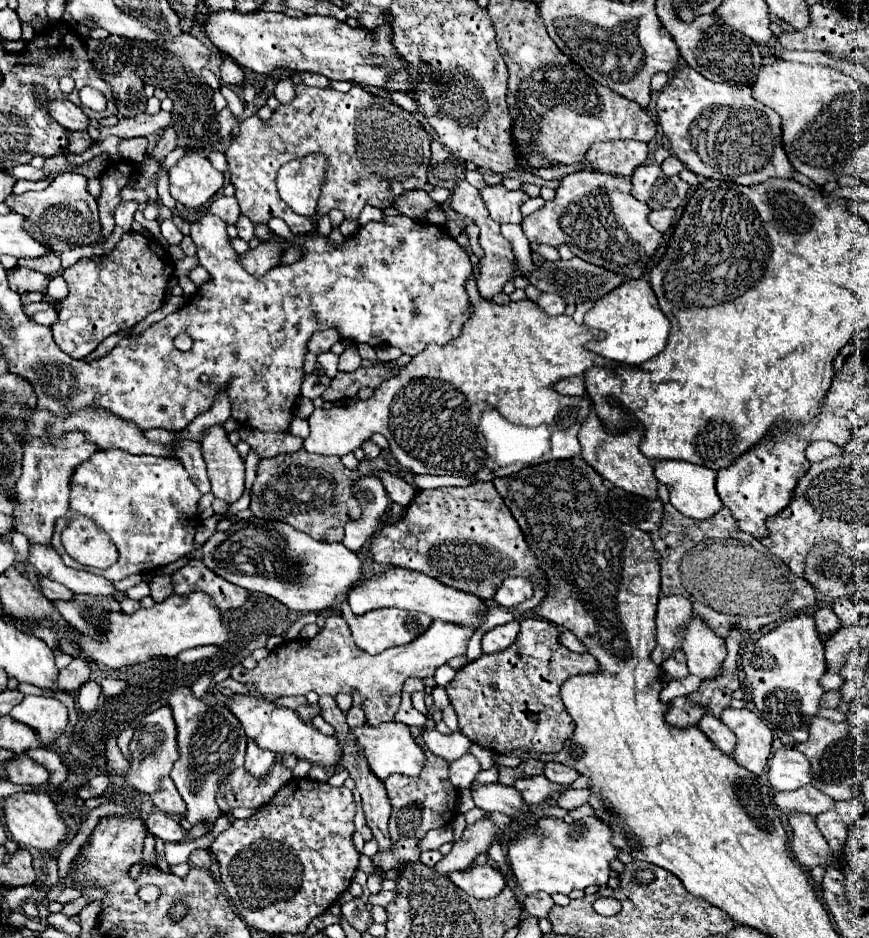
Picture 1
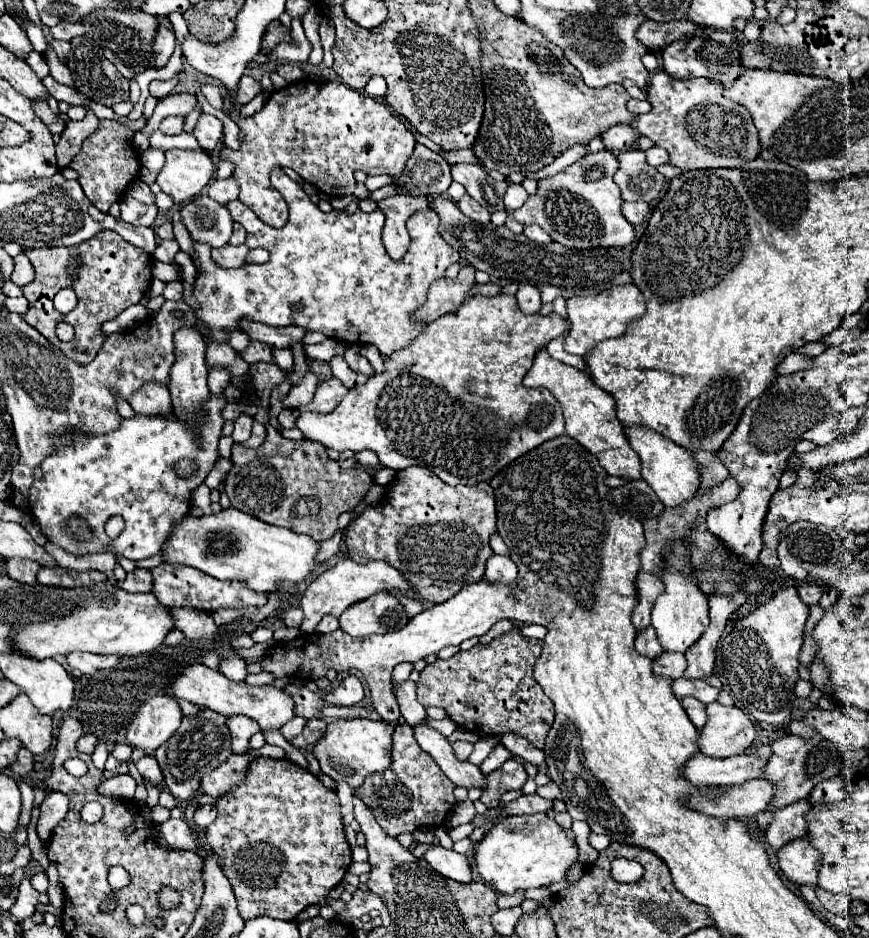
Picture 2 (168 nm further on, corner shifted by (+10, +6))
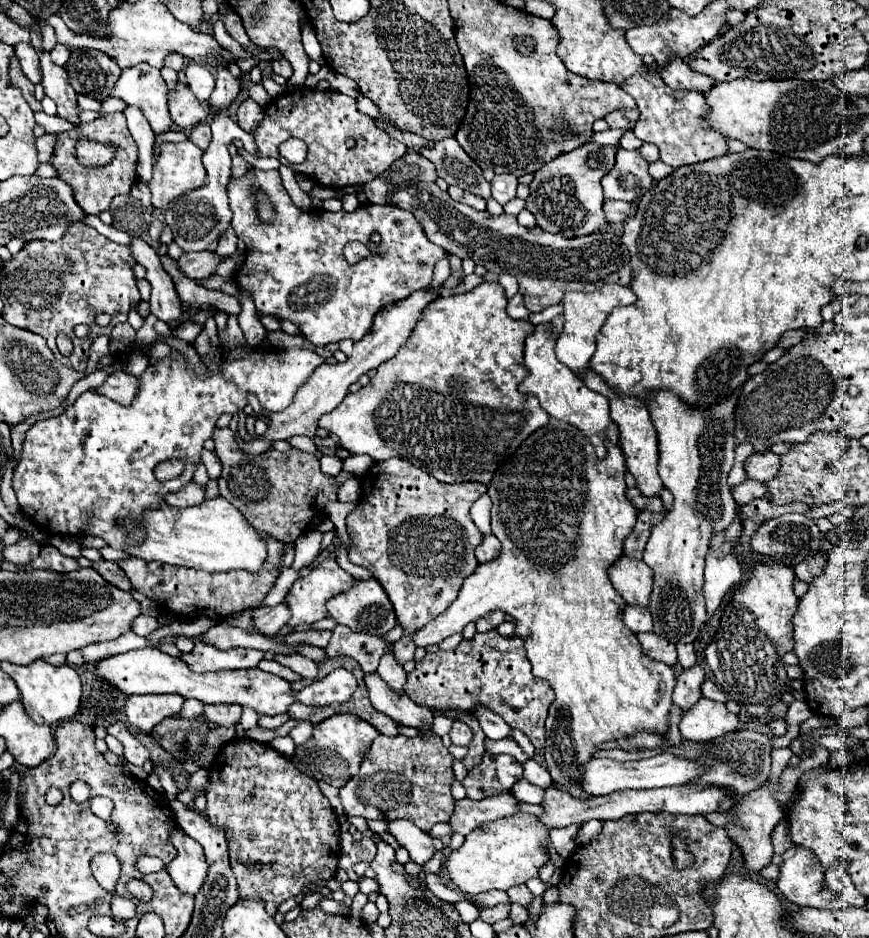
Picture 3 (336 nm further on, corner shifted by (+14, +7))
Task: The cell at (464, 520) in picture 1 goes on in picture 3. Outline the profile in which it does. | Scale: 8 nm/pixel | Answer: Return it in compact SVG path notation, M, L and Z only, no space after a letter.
M402 459L372 465L362 477L360 503L346 517L352 541L348 557L374 573L394 605L396 619L404 627L402 639L392 647L400 665L412 661L416 651L408 635L440 615L456 599L460 583L478 567L474 549L482 533L470 519L470 507L484 493L482 483L440 483Z

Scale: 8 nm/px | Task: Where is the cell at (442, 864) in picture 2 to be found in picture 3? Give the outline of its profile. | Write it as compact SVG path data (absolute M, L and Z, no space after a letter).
M390 821L388 829L400 841L400 845L410 851L410 859L414 863L424 865L434 857L436 853L434 843L432 843L434 839L422 829L414 827L410 821Z

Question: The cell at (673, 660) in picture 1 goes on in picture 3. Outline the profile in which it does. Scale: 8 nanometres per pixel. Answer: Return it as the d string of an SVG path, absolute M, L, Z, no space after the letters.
M626 607L624 611L624 623L626 627L638 635L638 633L652 633L652 615L648 609L634 609L634 607Z

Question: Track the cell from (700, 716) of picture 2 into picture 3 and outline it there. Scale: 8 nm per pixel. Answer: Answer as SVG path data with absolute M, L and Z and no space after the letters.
M700 665L680 671L674 687L674 705L678 705L682 711L690 711L702 699L700 685L704 679L706 679L706 673Z

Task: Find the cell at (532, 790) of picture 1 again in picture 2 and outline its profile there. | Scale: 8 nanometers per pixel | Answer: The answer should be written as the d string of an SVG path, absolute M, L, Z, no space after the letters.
M510 758L498 770L494 770L486 776L486 790L482 790L480 800L488 808L496 808L500 802L500 796L508 790L520 790L524 786L526 778L528 778L528 774L526 774L524 766L518 760Z

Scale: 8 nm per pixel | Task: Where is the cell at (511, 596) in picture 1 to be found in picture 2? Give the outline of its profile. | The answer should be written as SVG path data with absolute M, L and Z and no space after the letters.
M492 554L486 562L486 574L484 578L488 582L514 582L518 576L518 568L516 564L508 558L508 556L500 556L500 554Z

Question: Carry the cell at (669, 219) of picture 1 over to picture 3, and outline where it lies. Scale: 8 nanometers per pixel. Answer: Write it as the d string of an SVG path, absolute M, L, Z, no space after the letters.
M606 199L604 209L606 209L606 217L608 217L610 223L624 223L628 219L628 215L632 213L632 203Z

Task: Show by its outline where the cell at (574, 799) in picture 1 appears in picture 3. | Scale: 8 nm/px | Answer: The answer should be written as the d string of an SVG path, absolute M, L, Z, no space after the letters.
M502 793L498 797L486 797L480 801L462 799L456 801L456 809L452 813L452 829L454 833L468 835L478 829L486 821L496 821L498 817L510 817L518 813L520 801L512 793Z

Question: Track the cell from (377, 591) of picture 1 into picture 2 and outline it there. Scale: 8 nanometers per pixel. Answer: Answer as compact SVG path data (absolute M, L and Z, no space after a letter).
M344 558L344 560L338 560L336 566L332 566L330 570L322 572L318 578L314 578L308 588L304 590L304 596L300 598L300 606L304 610L304 620L302 620L302 626L300 626L300 632L302 634L312 634L316 624L322 620L322 616L326 614L332 614L332 616L340 616L342 610L346 610L348 606L352 606L354 602L360 602L376 592L382 592L382 590L390 590L390 588L396 588L400 590L402 594L406 594L408 598L416 598L416 594L412 592L410 584L402 578L402 574L398 574L398 570L394 570L390 564L386 562L368 562L368 564L356 564L354 560L350 558Z

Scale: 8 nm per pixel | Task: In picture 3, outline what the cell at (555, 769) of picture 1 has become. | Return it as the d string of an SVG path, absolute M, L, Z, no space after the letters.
M480 709L478 715L476 715L476 719L480 721L480 727L482 727L482 731L484 731L484 735L488 739L496 739L498 741L498 739L512 737L510 735L512 733L512 727L506 721L502 721L502 717L498 717L496 713L490 713L486 709Z

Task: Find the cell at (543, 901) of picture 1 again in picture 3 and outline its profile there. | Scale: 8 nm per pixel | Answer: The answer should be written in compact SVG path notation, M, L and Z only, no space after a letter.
M490 891L490 893L478 893L474 897L474 901L478 901L482 907L494 907L498 903L510 903L510 897L506 891Z

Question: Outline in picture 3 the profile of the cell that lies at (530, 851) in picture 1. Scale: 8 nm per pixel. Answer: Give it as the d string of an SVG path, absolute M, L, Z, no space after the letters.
M516 813L514 817L484 823L474 833L466 835L460 849L452 851L446 859L450 881L468 895L486 893L492 889L508 891L514 885L522 885L532 877L538 877L540 869L550 861L550 833L548 827L528 813Z

